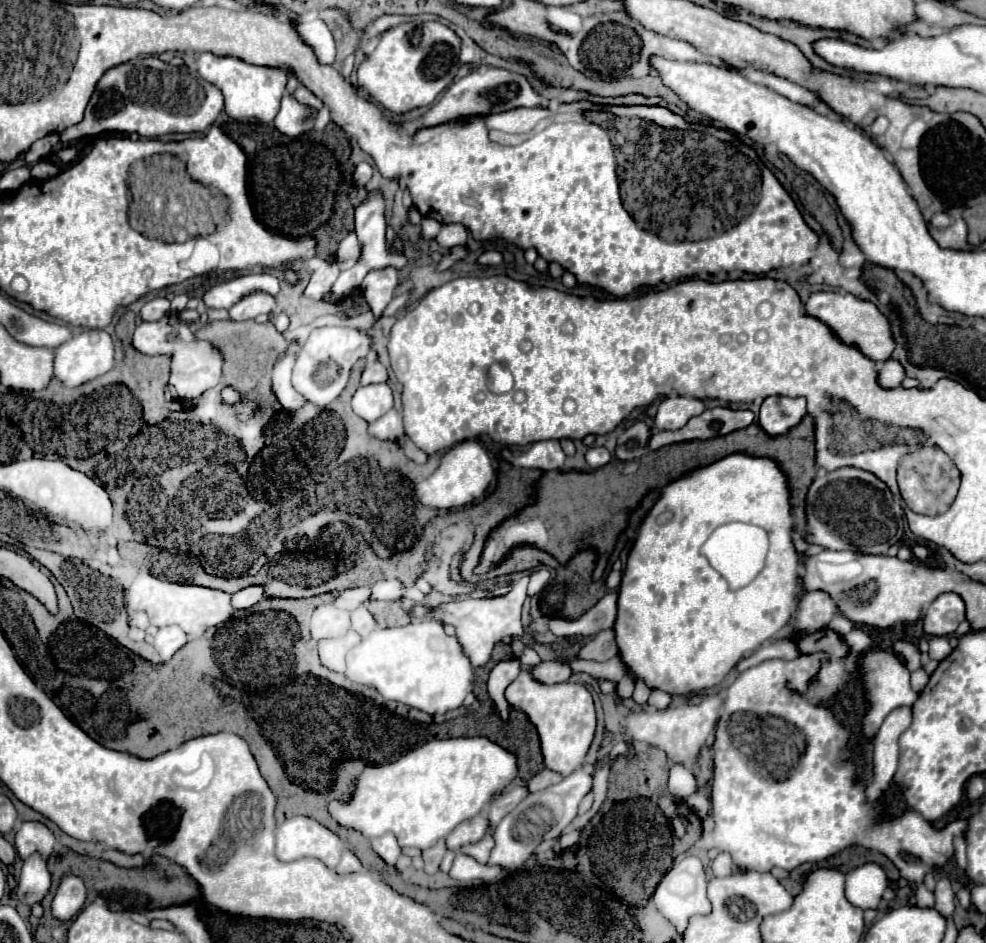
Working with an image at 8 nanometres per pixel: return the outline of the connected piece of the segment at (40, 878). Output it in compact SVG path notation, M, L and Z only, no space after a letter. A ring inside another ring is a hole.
M34 853L34 857L28 857L22 865L18 887L16 887L16 899L18 903L32 907L40 903L50 889L50 873L46 867L46 861Z

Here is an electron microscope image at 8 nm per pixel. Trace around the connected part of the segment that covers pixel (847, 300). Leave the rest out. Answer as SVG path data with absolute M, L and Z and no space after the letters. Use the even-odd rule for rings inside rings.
M838 291L812 293L804 303L804 313L822 321L844 345L852 345L852 347L856 345L860 353L872 361L886 361L894 351L888 319L872 303L860 301L850 293L838 293Z

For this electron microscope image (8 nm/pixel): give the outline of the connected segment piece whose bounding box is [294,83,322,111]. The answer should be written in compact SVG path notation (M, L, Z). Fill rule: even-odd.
M302 83L298 85L298 89L294 91L294 97L298 99L298 101L302 101L302 103L306 103L306 105L310 105L310 107L314 107L316 111L320 111L322 109L322 101L310 91L310 89L306 89Z

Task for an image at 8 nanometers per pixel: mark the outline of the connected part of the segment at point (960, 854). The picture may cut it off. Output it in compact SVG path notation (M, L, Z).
M954 837L954 861L960 869L966 867L966 841L964 837Z

